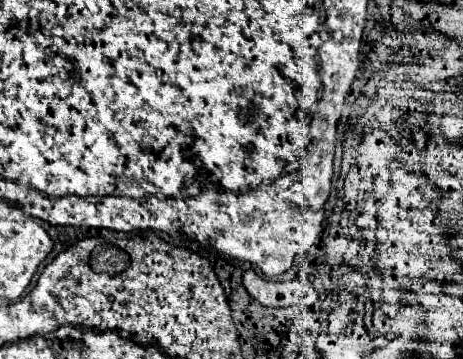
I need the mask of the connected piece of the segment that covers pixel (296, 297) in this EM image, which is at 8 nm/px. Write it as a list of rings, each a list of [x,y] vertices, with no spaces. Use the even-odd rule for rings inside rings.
[[[253,270],[243,274],[243,286],[259,304],[283,308],[283,306],[301,306],[309,308],[317,300],[317,292],[311,282],[291,280],[291,282],[273,282],[259,276]]]

